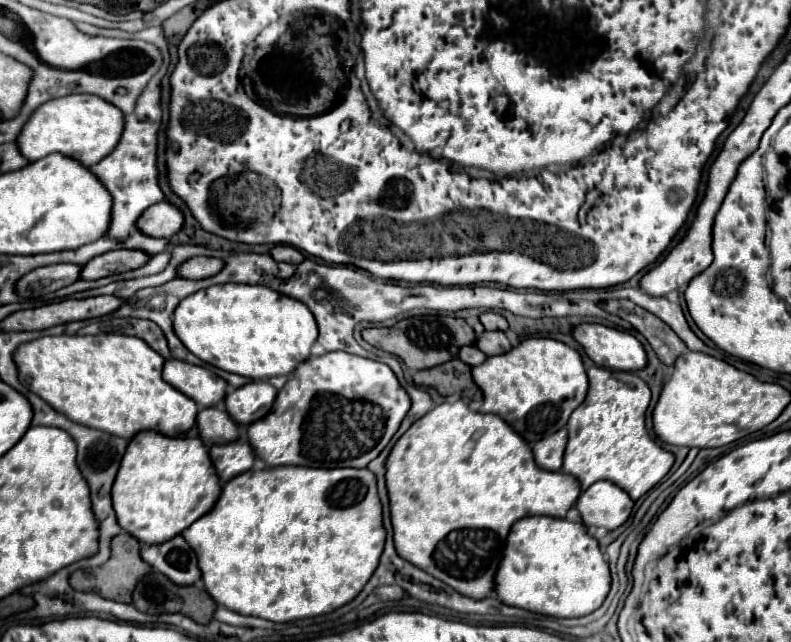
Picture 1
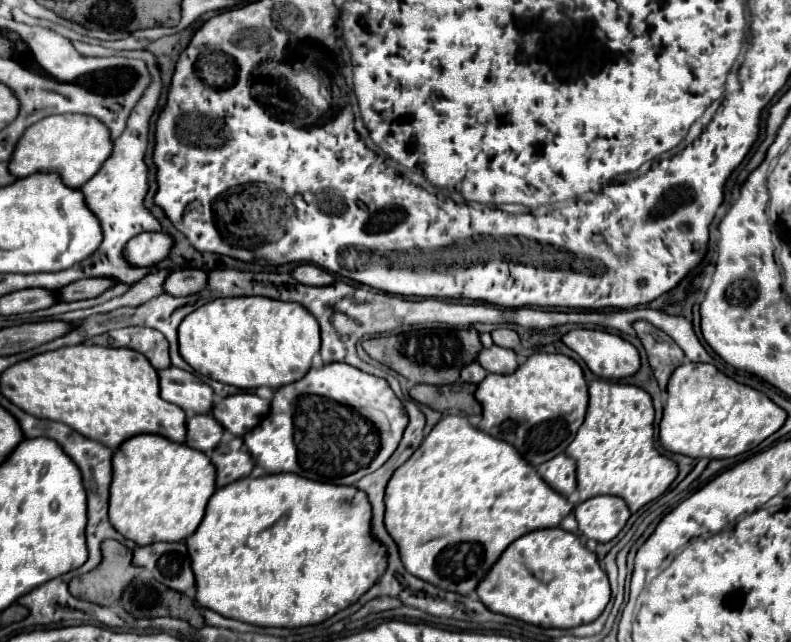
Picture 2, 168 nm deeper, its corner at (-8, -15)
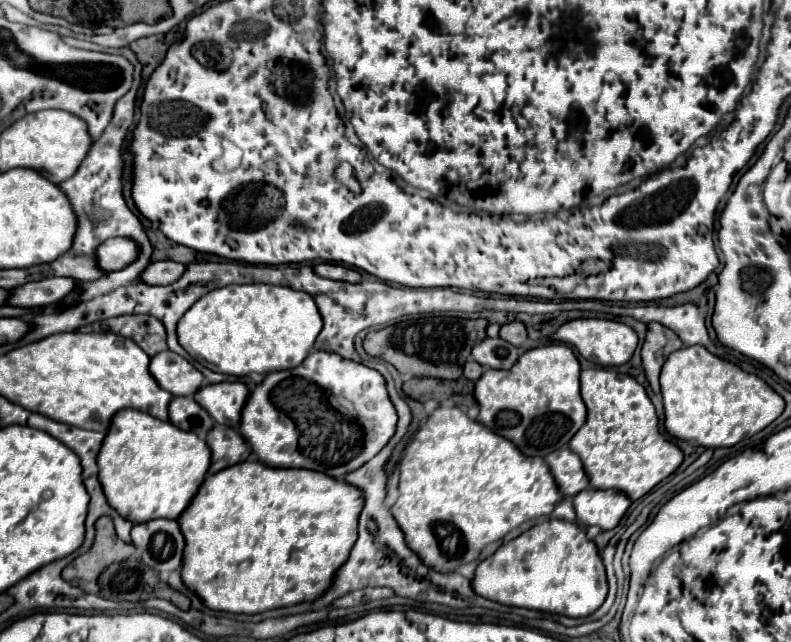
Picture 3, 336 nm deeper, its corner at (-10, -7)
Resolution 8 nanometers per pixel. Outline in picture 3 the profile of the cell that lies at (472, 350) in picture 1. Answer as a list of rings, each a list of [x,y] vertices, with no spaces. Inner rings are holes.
[[[468,360],[468,364],[464,364],[464,376],[468,380],[474,380],[476,382],[482,372],[484,372],[484,368],[478,362],[474,362],[474,360]]]

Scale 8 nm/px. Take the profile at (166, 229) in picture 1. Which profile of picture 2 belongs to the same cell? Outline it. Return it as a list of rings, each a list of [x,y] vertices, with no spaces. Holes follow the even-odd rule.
[[[144,232],[134,236],[126,248],[124,248],[124,256],[128,264],[134,266],[142,266],[142,268],[150,268],[154,264],[158,264],[160,260],[164,260],[168,256],[172,248],[172,238],[164,232]]]

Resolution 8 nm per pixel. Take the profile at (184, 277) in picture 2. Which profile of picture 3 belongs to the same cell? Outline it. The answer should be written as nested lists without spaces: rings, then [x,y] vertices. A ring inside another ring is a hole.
[[[172,260],[152,262],[140,274],[140,280],[146,284],[154,284],[154,286],[168,286],[168,284],[174,284],[184,272],[186,272],[186,266],[180,262],[172,262]]]

